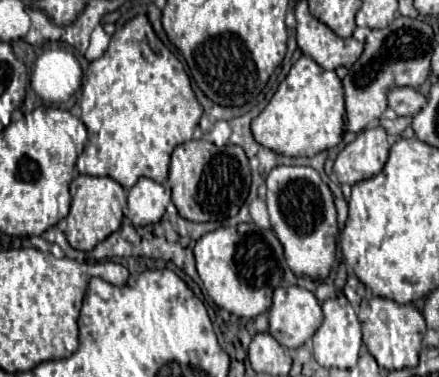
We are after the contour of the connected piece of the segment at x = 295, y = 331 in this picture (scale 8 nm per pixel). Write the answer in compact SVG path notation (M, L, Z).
M288 285L288 287L276 287L274 295L272 295L272 305L268 309L268 333L282 345L288 349L296 349L300 345L304 345L318 329L318 325L322 325L322 307L316 301L312 291L300 289L298 285Z

